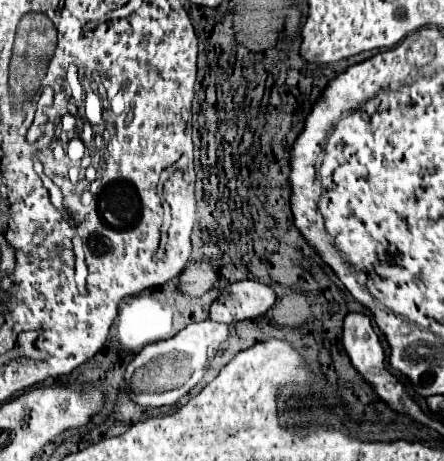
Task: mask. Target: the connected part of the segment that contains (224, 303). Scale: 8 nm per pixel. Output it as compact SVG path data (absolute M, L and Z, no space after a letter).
M239 281L231 283L209 309L209 319L225 325L233 325L245 319L257 319L265 315L275 303L275 293L271 287L259 281Z

